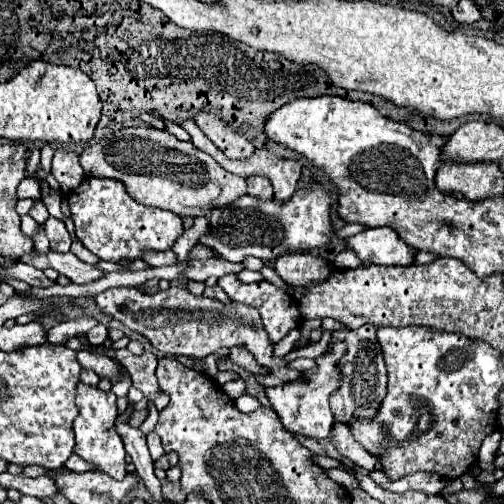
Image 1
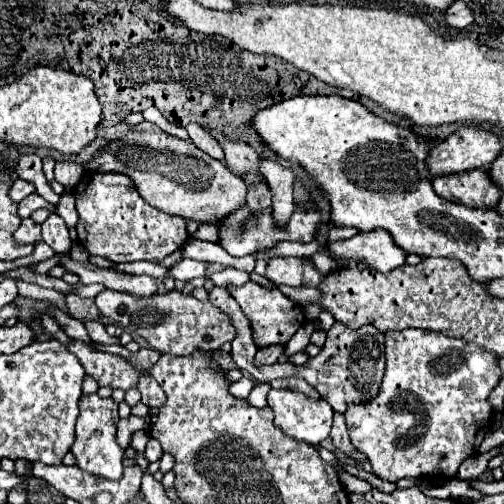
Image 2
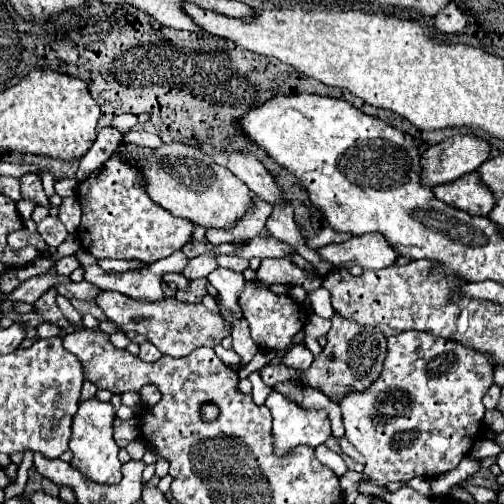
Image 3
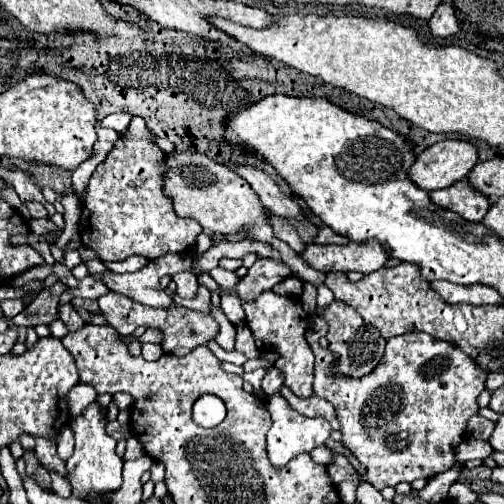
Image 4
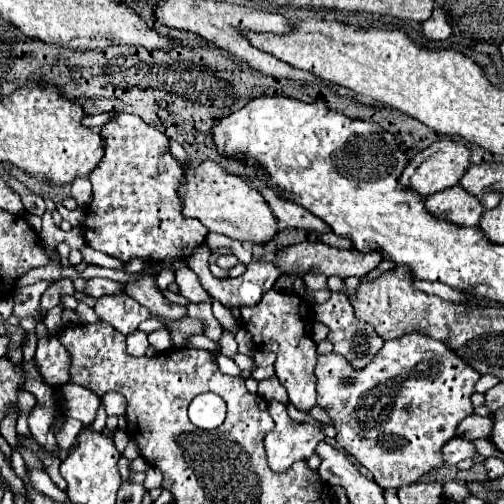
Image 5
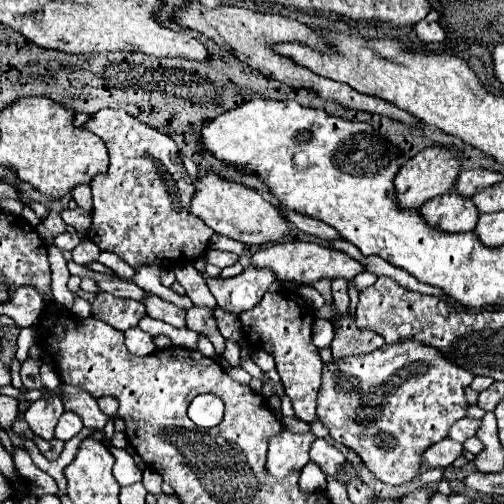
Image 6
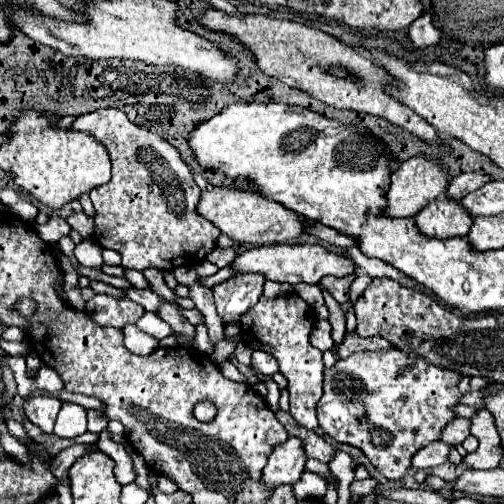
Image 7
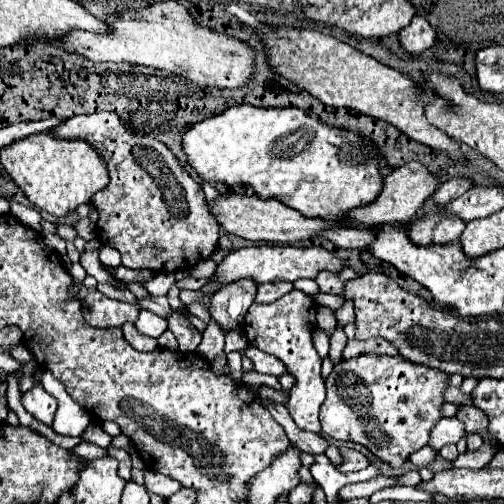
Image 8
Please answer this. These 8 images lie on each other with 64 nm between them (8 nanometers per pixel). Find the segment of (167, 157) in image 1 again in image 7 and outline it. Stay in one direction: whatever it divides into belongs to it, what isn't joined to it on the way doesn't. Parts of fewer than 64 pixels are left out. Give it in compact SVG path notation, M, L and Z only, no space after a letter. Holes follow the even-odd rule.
M212 188L208 192L202 192L198 212L232 240L248 242L256 246L292 242L300 234L308 232L308 224L310 224L304 216L292 212L290 208L284 208L280 202L266 200L258 192L242 192L234 188Z

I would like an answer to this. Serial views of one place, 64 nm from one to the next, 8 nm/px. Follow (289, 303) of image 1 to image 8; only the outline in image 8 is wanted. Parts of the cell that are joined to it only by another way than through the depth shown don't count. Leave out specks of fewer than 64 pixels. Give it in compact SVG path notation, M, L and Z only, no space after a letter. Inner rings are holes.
M292 290L284 294L280 300L270 304L252 304L248 314L244 316L244 334L250 346L256 346L262 352L274 354L278 360L284 362L288 374L296 378L296 386L290 390L288 410L294 422L308 432L320 434L320 406L326 398L324 380L320 376L320 356L312 344L312 332L316 328L316 302L312 296L304 294L302 290Z

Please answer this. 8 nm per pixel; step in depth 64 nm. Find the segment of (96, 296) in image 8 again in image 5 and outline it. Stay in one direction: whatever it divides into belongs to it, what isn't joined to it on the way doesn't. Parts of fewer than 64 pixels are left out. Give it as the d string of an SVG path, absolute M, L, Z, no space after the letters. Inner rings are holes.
M126 294L98 298L94 312L100 320L112 324L122 334L134 332L142 320L150 318L150 312L142 304L138 304L132 296Z

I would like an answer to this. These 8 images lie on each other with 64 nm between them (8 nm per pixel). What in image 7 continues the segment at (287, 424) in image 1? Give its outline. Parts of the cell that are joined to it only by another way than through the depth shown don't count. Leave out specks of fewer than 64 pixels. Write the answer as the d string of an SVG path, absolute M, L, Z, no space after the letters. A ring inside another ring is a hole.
M288 438L284 444L276 446L272 456L268 458L268 464L264 466L260 484L274 492L278 486L284 484L296 484L302 478L304 472L306 454L302 448L302 442L298 438Z

